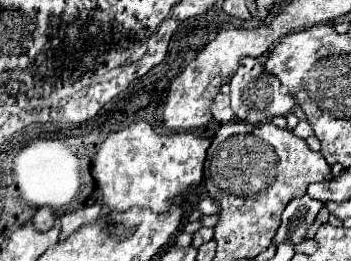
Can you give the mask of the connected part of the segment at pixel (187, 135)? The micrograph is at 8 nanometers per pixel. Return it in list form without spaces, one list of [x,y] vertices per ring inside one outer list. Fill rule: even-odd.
[[[149,120],[131,122],[119,132],[111,132],[99,146],[91,174],[103,192],[103,210],[99,220],[113,212],[123,212],[133,206],[167,212],[181,194],[197,188],[203,180],[203,162],[211,140],[193,132],[159,134]]]

